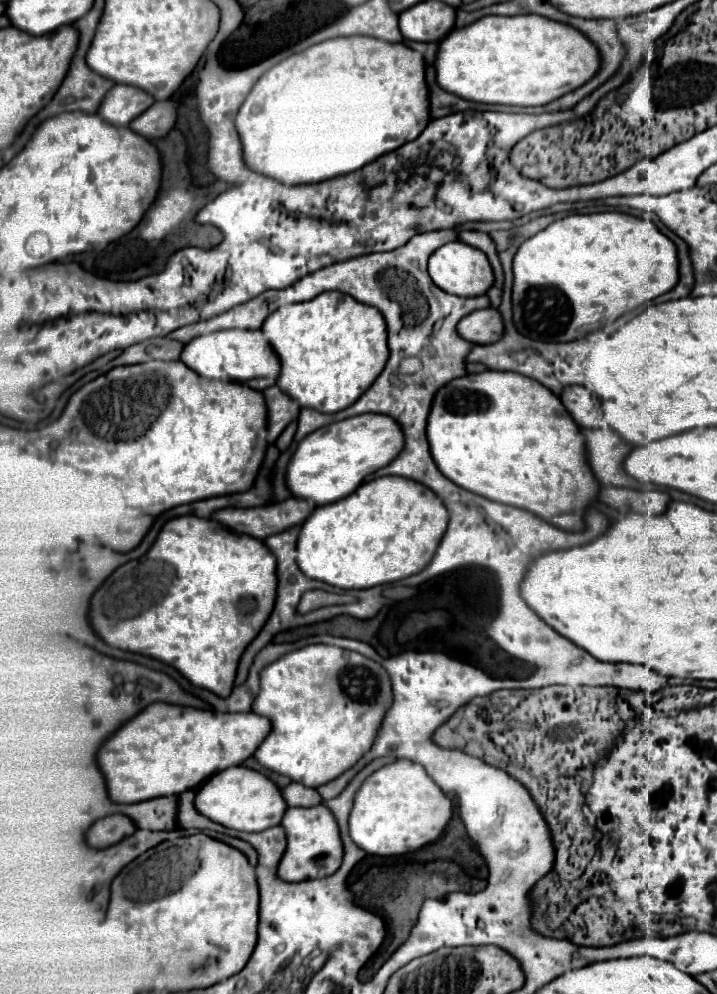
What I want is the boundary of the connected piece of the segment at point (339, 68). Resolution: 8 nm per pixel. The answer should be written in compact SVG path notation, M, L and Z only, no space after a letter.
M366 36L332 38L314 44L272 66L242 102L234 126L240 136L244 164L286 186L318 184L364 168L382 154L420 136L430 122L422 56L404 44L388 44Z

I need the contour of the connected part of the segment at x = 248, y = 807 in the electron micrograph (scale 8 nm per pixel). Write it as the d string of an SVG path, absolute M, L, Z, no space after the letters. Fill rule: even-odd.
M232 766L210 776L200 786L200 790L196 790L194 808L212 822L238 832L262 832L266 828L278 826L286 812L286 804L276 784L268 780L262 772L244 766Z

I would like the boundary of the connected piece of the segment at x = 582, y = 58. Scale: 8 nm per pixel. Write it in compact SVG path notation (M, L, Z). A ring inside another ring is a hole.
M538 14L520 16L484 16L464 28L454 28L438 46L434 68L436 82L442 90L482 104L508 104L508 106L542 106L562 94L582 86L598 70L598 50L594 44L572 26L548 20Z

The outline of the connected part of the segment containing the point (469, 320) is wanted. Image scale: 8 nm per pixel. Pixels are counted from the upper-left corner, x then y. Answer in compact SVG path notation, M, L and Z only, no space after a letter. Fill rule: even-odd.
M494 308L476 310L464 316L456 328L458 328L458 334L472 344L492 344L504 332L502 316Z

